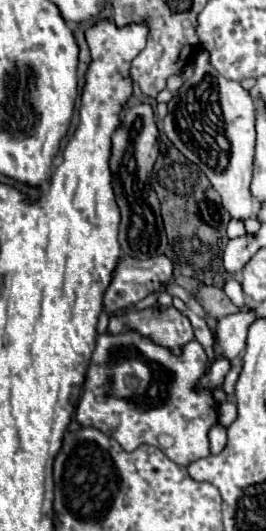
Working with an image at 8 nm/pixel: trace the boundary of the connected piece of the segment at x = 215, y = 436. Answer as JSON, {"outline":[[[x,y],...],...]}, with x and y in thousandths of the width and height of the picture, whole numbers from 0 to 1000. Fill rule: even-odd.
{"outline":[[[812,797],[782,815],[782,823],[789,823],[789,853],[820,857],[850,842],[850,808],[827,804],[827,797]]]}

